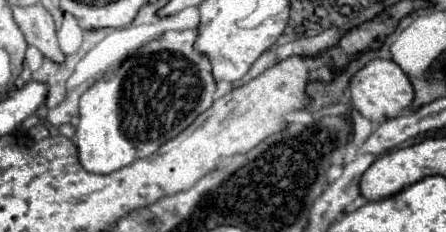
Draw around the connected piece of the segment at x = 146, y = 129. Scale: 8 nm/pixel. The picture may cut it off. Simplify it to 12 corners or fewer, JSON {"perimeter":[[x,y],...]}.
{"perimeter":[[166,31],[80,97],[76,147],[112,173],[182,133],[216,81]]}

